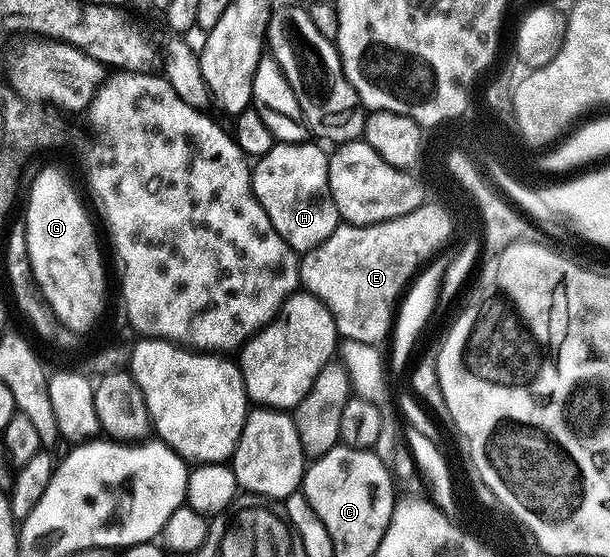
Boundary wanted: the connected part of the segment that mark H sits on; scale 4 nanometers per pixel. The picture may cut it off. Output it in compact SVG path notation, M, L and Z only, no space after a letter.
M311 139L301 143L280 141L265 156L258 158L251 170L255 198L261 207L265 207L269 223L273 223L277 235L281 235L281 239L285 239L285 243L289 243L289 247L300 255L325 243L325 239L329 239L329 235L333 235L335 228L341 224L329 191L328 156L328 150Z

